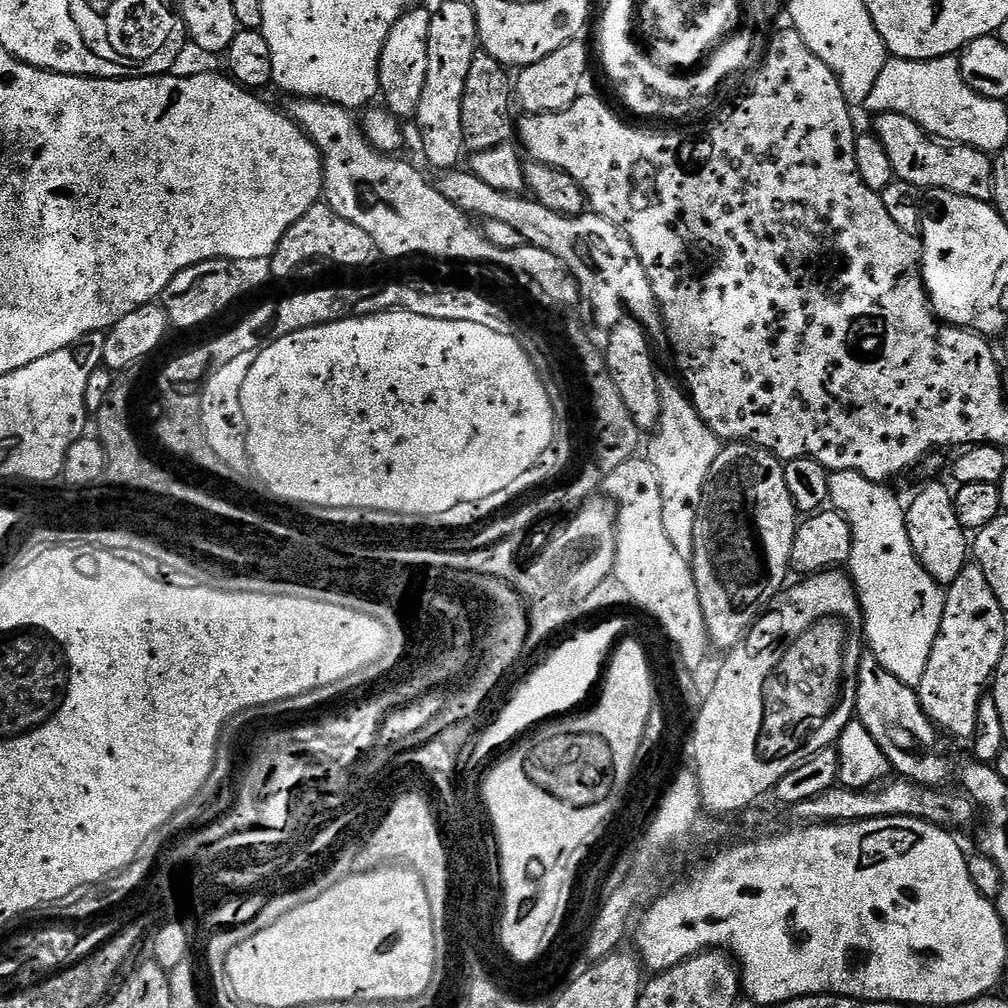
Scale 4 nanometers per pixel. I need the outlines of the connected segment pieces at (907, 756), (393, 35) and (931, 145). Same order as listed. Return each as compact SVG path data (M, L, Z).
M868 654L861 659L860 669L858 670L858 682L856 683L856 716L864 723L866 730L870 730L870 735L874 737L874 742L882 746L886 758L892 763L893 769L903 779L912 780L916 784L926 784L929 786L944 786L948 780L948 756L944 753L944 748L936 744L938 729L933 724L932 719L924 712L920 704L920 697L917 689L911 684L898 682L894 674L886 670L876 661L875 656Z
M423 6L403 12L388 31L380 59L380 96L387 111L397 118L415 117L422 90L426 90L426 72L430 70L430 22L432 12Z
M881 112L875 117L874 135L886 146L886 155L890 157L890 166L895 179L910 182L921 190L950 190L975 200L993 199L992 168L993 157L974 146L953 144L929 136L910 118L902 114Z

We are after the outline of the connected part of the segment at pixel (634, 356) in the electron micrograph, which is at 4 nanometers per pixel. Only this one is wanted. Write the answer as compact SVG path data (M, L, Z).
M622 318L607 333L608 345L603 345L604 361L608 367L610 378L614 378L614 386L618 386L618 395L626 402L626 410L630 410L630 418L639 426L641 433L653 431L662 414L661 399L658 398L658 382L656 360L652 357L652 344L648 341L649 333L644 326L631 318Z

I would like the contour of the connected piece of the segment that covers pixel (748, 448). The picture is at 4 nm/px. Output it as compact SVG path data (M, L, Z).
M728 442L723 445L714 458L714 466L710 466L710 474L704 483L702 490L702 502L696 508L696 521L694 522L694 550L690 557L693 578L696 580L698 600L701 602L702 617L705 618L705 629L713 649L724 648L731 650L740 643L748 634L748 629L760 619L762 613L775 601L785 587L784 579L790 576L790 565L792 563L792 547L796 537L796 525L798 513L794 506L794 500L790 498L790 492L786 490L786 478L784 474L784 461L779 460L772 452L765 448L759 448L757 444L746 444L743 442Z

